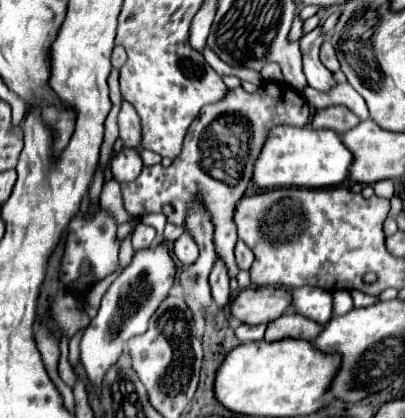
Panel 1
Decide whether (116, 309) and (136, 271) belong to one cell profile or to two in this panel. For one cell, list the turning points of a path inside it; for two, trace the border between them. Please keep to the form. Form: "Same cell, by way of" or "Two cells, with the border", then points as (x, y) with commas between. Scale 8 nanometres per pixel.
Same cell, by way of (119, 309), (123, 287)

